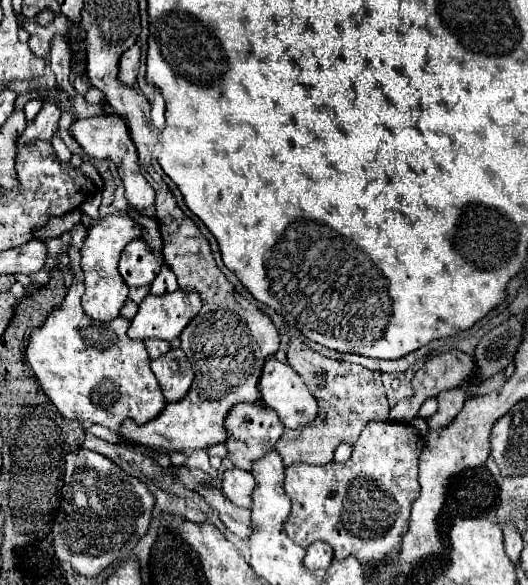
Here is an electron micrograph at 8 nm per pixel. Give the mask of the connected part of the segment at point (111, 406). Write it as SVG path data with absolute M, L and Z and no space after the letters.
M70 245L68 255L73 280L76 281L70 285L62 305L30 333L26 363L34 369L40 389L50 397L60 415L80 423L100 423L108 429L118 429L120 421L126 417L132 417L142 425L166 407L158 381L150 369L146 347L142 341L128 339L128 319L116 317L114 321L96 323L84 313L80 305L80 297L85 291L80 249Z

